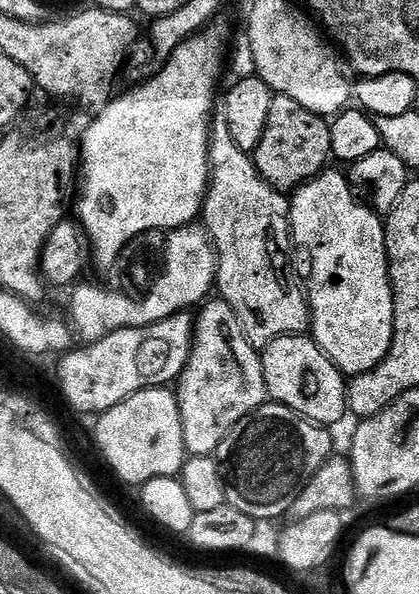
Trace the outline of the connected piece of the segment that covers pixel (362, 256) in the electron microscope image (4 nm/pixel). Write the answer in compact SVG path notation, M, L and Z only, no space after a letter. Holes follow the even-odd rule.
M331 171L319 173L290 197L293 242L299 248L301 245L312 260L312 278L306 281L308 307L312 311L310 336L349 378L369 373L386 359L396 322L396 295L392 292L381 214L340 213L344 201L352 205L356 197L351 180ZM315 201L328 213L304 213Z

